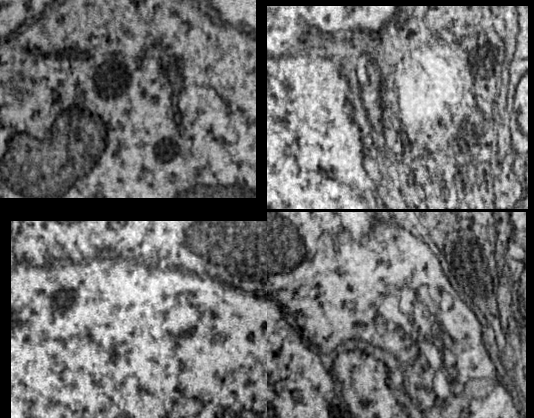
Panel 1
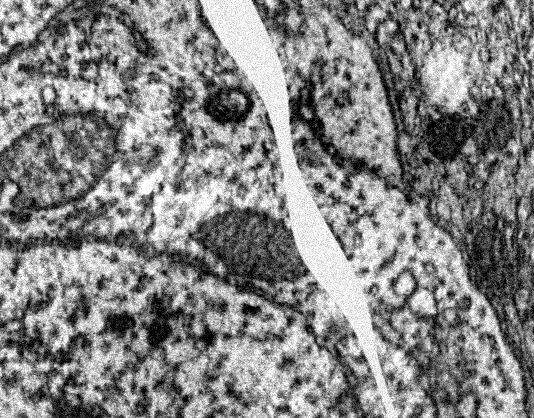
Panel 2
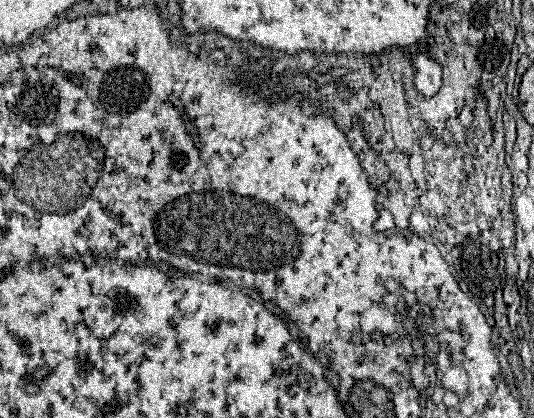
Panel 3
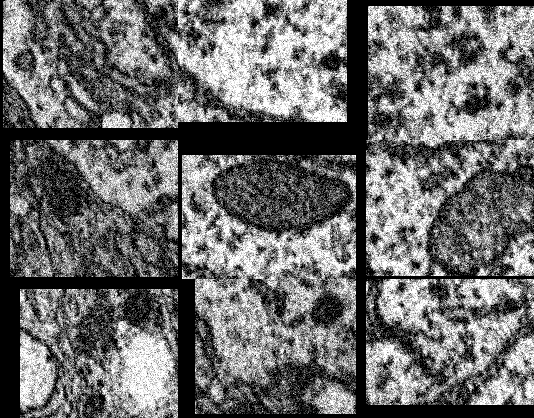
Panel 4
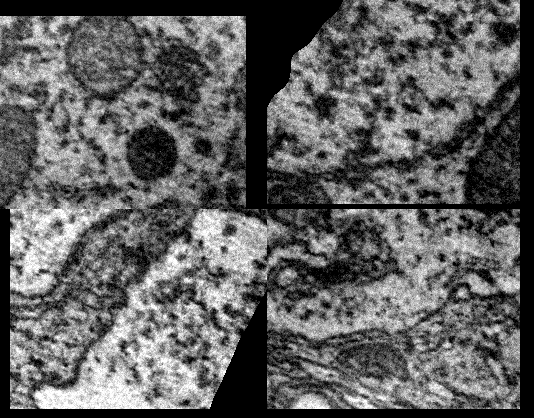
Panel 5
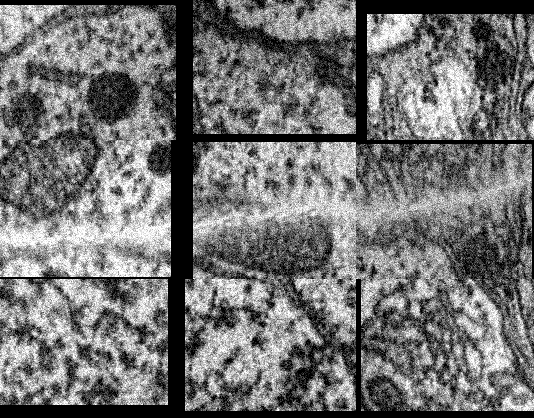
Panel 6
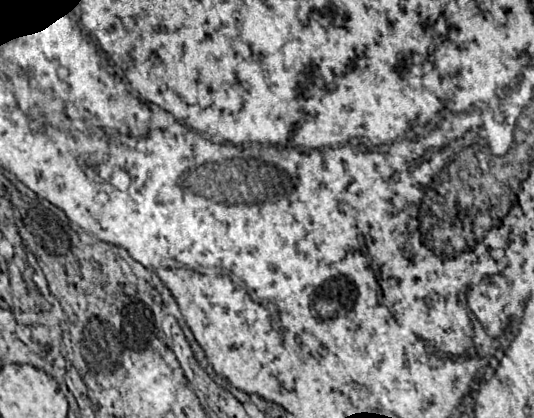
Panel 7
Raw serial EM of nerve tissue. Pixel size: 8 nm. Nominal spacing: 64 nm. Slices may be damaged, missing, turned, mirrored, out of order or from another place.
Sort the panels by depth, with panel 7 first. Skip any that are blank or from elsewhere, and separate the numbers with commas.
7, 2, 4, 1, 6, 3, 5

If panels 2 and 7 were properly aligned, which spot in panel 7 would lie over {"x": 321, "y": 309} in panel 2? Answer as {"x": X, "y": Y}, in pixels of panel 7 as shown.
{"x": 172, "y": 142}

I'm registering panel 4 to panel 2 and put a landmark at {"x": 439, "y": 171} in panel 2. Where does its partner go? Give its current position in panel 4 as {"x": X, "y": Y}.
{"x": 130, "y": 261}

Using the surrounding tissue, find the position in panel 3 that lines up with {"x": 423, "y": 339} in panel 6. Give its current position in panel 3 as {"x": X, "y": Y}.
{"x": 410, "y": 348}

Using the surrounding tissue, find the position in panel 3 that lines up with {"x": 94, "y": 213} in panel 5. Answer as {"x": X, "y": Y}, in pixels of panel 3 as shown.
{"x": 240, "y": 128}

